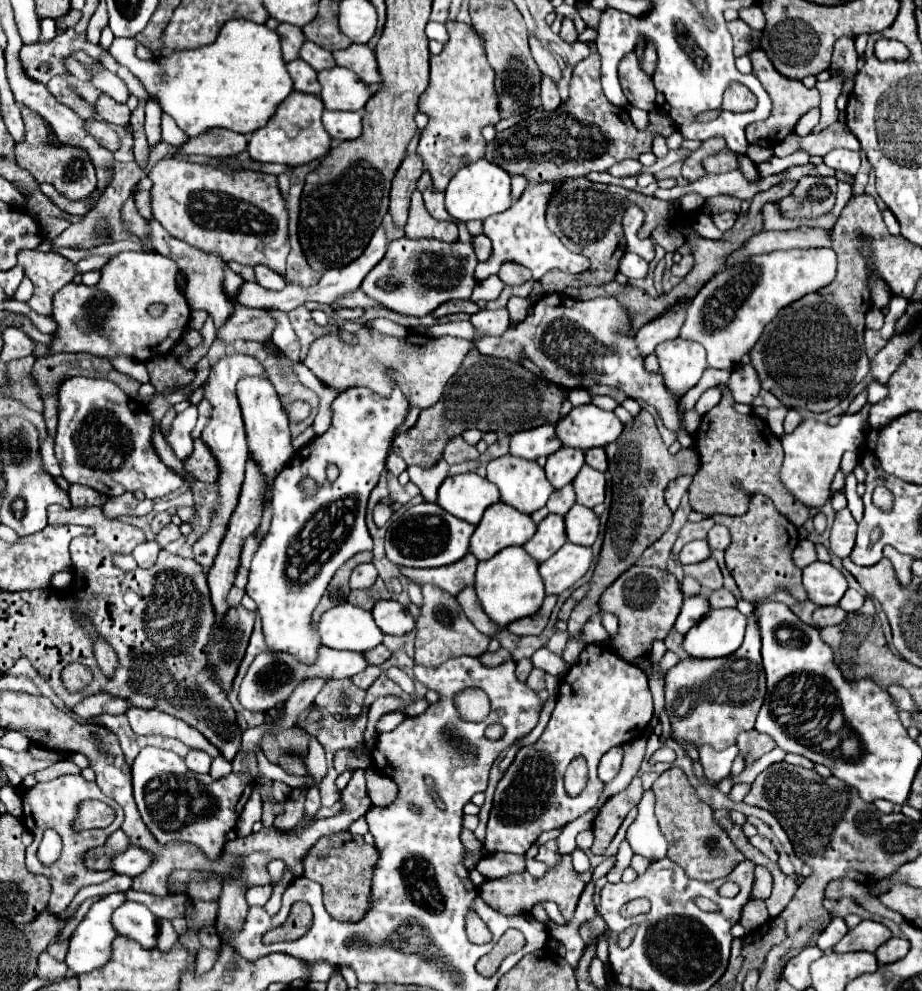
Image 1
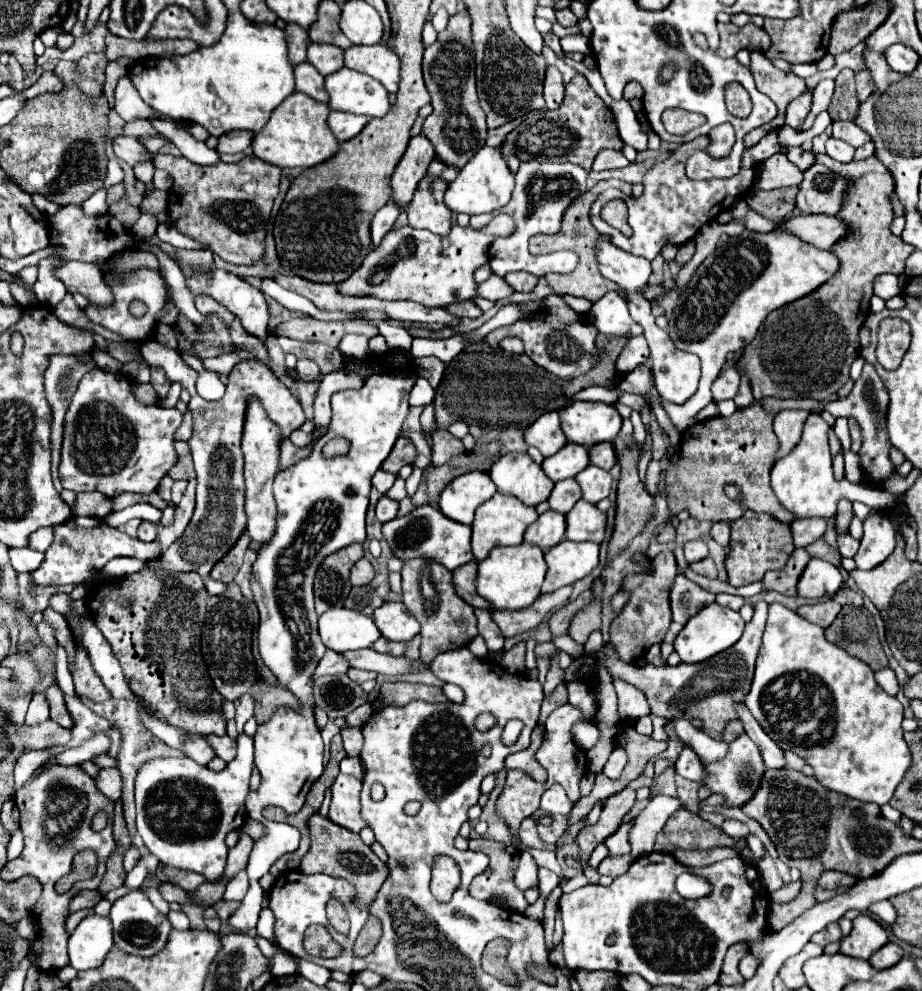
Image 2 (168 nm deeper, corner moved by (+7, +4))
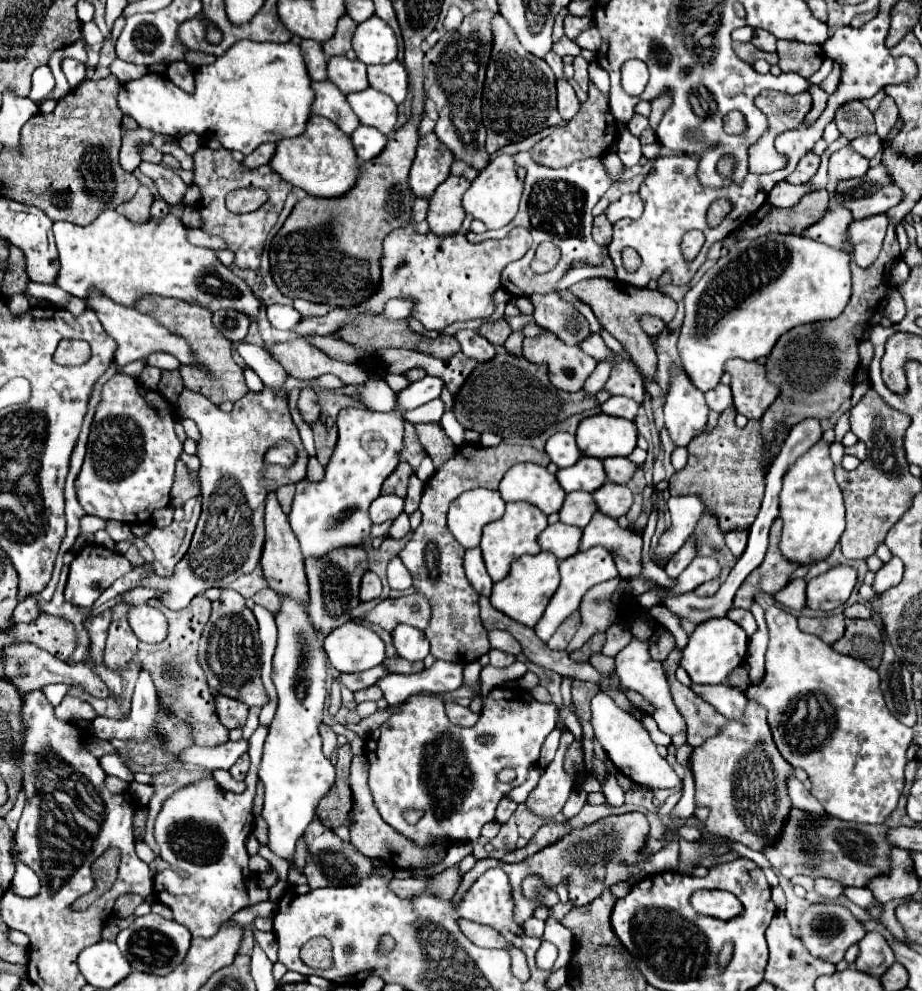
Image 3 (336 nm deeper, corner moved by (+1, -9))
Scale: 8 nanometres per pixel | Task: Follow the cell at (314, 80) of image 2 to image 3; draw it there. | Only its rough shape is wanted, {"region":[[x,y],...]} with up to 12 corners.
{"region":[[313,81],[311,111],[327,117],[347,135],[357,115],[331,81]]}

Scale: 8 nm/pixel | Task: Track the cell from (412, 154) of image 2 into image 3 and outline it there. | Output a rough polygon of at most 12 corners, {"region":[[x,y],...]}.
{"region":[[435,133],[419,141],[411,191],[429,199],[449,177],[453,155]]}

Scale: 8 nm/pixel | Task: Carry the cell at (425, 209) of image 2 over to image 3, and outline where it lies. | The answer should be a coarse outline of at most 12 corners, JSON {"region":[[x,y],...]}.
{"region":[[447,177],[429,199],[427,223],[437,237],[459,231],[469,189]]}

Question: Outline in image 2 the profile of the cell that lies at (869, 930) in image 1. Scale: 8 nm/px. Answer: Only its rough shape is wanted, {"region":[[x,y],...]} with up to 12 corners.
{"region":[[867,914],[853,920],[841,952],[869,960],[887,944],[885,928]]}

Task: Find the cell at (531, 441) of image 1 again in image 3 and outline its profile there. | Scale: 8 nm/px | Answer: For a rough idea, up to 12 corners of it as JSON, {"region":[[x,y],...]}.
{"region":[[555,433],[545,453],[557,467],[571,467],[581,457],[575,435]]}

